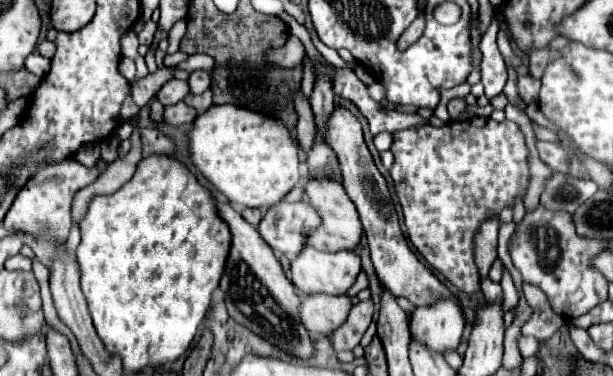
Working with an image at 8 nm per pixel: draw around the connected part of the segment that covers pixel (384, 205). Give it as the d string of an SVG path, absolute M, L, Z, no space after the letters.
M341 106L333 108L333 112L329 114L329 118L325 122L325 140L329 142L329 146L335 150L337 158L339 158L341 172L343 172L341 184L359 212L361 224L365 228L365 236L369 240L371 260L373 260L373 266L375 266L377 276L383 282L383 286L391 294L407 298L413 306L427 306L443 296L453 298L453 294L447 290L447 286L441 284L437 280L437 276L409 248L407 238L403 236L401 226L399 226L399 216L397 216L395 204L391 200L387 180L377 170L377 166L369 154L369 148L363 140L363 130L361 130L359 118L353 112L349 112L347 108L341 108Z

